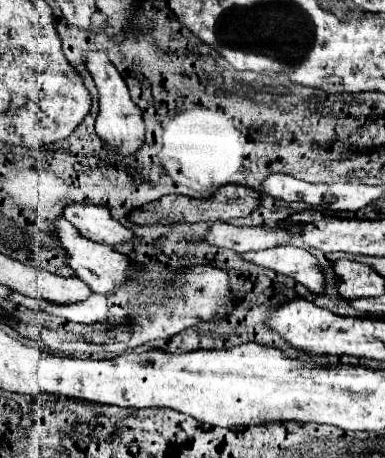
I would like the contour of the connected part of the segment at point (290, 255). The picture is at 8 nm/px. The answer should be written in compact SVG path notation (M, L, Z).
M283 245L283 247L271 247L263 251L251 251L243 253L243 259L273 269L277 273L283 273L287 277L293 277L297 283L305 285L311 293L321 295L325 293L325 273L317 261L315 255L311 255L307 249Z

